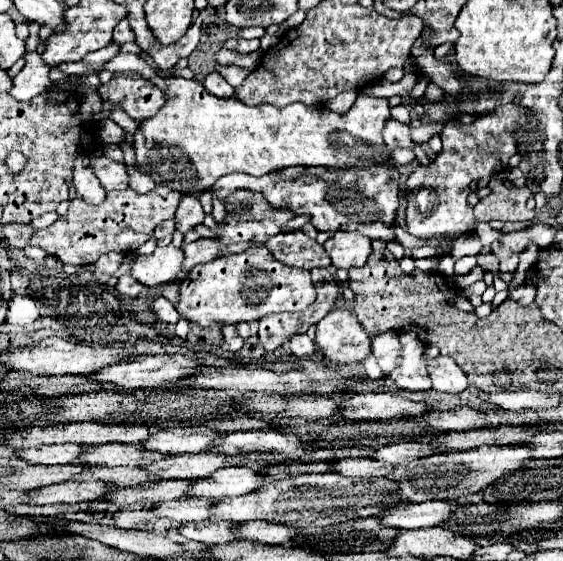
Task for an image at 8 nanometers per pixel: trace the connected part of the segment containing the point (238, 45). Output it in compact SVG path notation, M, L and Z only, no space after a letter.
M235 36L235 38L227 38L223 46L245 54L245 52L253 52L253 50L257 50L257 48L259 48L259 40L245 40L245 38L241 38L241 36Z

